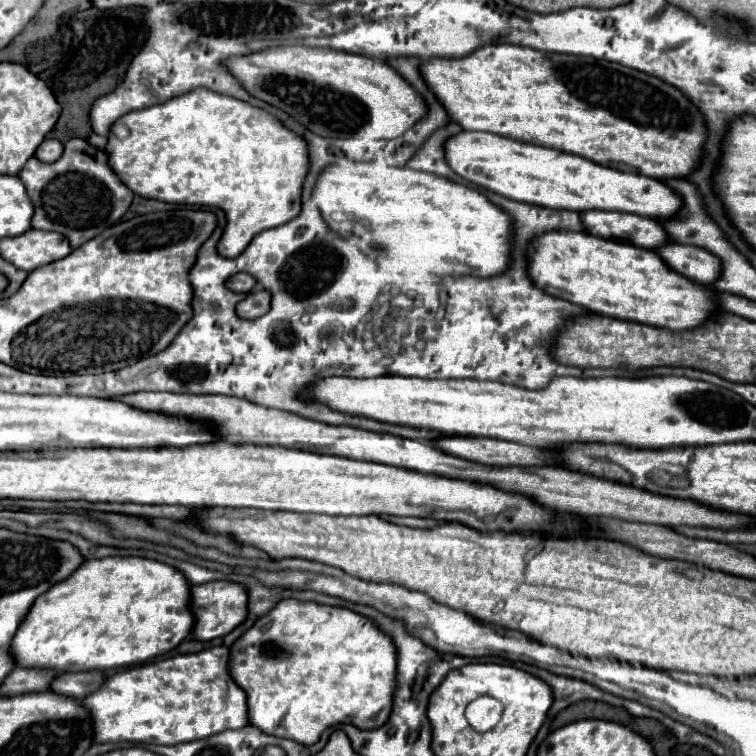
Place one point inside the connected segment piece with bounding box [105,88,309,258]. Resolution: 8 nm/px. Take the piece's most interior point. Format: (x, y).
(203, 148)

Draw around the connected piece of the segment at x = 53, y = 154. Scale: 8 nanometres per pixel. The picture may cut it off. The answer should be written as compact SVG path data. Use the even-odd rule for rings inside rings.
M43 140L35 152L35 158L41 162L55 162L63 152L63 144L59 140Z

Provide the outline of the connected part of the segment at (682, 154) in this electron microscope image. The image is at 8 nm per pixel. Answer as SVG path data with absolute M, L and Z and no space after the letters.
M487 44L463 58L429 58L421 62L419 72L449 118L463 130L493 132L537 146L567 150L601 166L647 174L649 178L683 178L701 158L705 122L697 108L677 88L617 62L541 52L513 44Z

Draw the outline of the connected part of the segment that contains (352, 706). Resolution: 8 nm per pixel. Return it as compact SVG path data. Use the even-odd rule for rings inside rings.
M287 598L233 642L229 652L229 674L247 694L247 716L251 726L265 734L311 746L331 724L353 724L361 730L371 730L387 722L395 690L395 648L391 638L369 618L347 608Z

